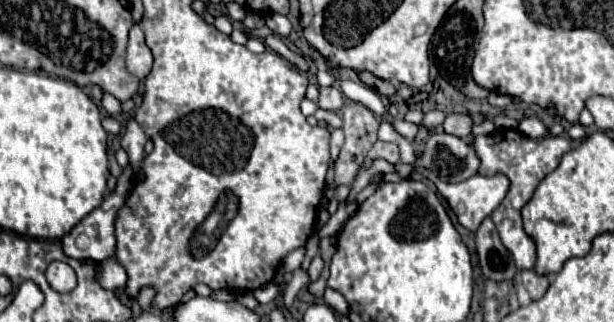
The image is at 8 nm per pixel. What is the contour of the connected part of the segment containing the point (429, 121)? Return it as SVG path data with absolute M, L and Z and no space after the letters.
M432 110L432 112L428 112L428 114L424 116L424 120L420 122L420 126L426 126L426 128L430 128L430 130L436 130L438 126L442 126L444 118L446 118L446 112L442 112L442 110Z

